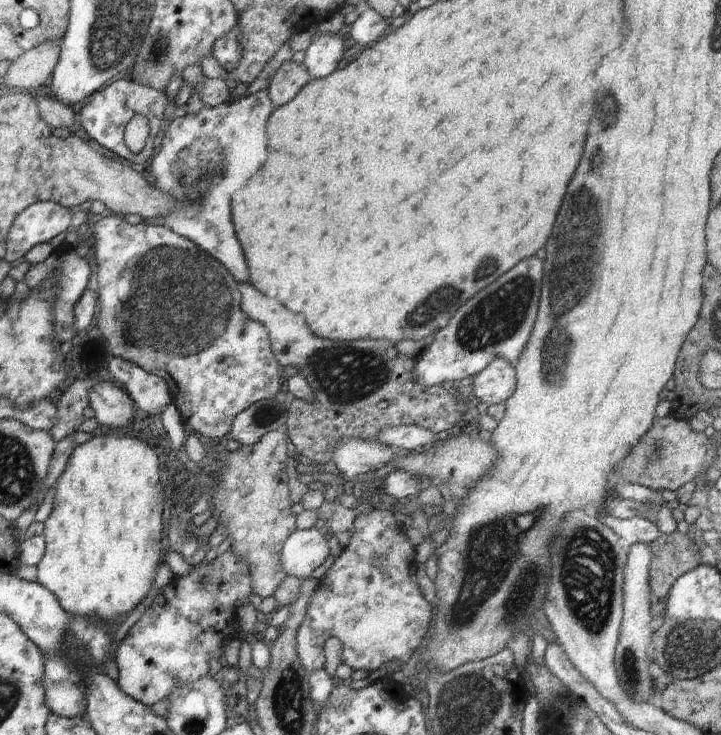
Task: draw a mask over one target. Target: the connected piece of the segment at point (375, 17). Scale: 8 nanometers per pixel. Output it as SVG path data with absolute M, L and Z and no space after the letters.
M363 8L360 16L350 24L350 32L346 37L362 46L370 46L378 42L389 29L389 20L382 18L375 10Z

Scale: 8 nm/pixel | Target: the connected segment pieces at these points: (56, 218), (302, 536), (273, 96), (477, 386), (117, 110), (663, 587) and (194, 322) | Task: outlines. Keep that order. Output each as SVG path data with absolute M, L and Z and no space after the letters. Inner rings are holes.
M40 201L25 208L13 222L8 242L16 252L26 254L32 246L49 242L54 236L66 233L71 215L67 208L52 201Z
M296 530L288 536L280 550L280 564L288 576L307 579L312 572L323 564L330 555L328 540L324 538L326 530Z
M284 61L272 77L267 89L270 102L274 106L284 106L310 81L310 74L306 72L302 63Z
M494 359L472 377L476 398L487 405L505 403L514 394L516 385L514 365L504 359Z
M125 78L116 80L110 86L105 86L100 92L92 94L83 104L77 107L76 117L79 117L82 128L86 130L90 138L94 138L98 144L101 144L110 152L118 154L120 158L142 166L144 162L149 160L150 154L156 152L156 146L161 144L160 137L165 121L163 112L166 104L164 91L158 92L158 90L154 90L150 86L142 86L142 84L133 82L130 78ZM136 114L142 114L142 116L148 118L151 133L144 150L134 154L124 144L124 131L130 119Z
M675 530L670 534L662 533L662 536L649 543L652 550L652 562L650 565L650 610L652 612L654 635L657 627L661 625L666 610L666 600L672 588L672 584L680 578L682 574L694 570L700 565L700 553L696 544L690 540L686 534Z
M109 214L107 217L91 223L92 234L94 234L94 256L96 256L96 264L98 264L98 312L97 326L102 332L102 336L110 342L110 352L114 357L120 357L143 368L148 374L158 375L162 377L169 386L171 392L170 398L172 403L181 412L183 424L187 426L188 432L196 432L209 438L224 438L230 432L232 420L236 418L243 410L246 410L252 404L264 398L275 398L280 392L284 376L282 368L276 362L276 357L272 352L271 342L269 340L268 330L266 326L262 326L260 322L252 321L248 318L248 314L244 314L241 308L240 294L236 288L236 282L232 278L232 274L226 270L223 264L220 264L208 252L204 252L198 244L188 240L188 238L176 234L173 230L164 224L155 222L145 222L132 226L124 220L123 215Z

